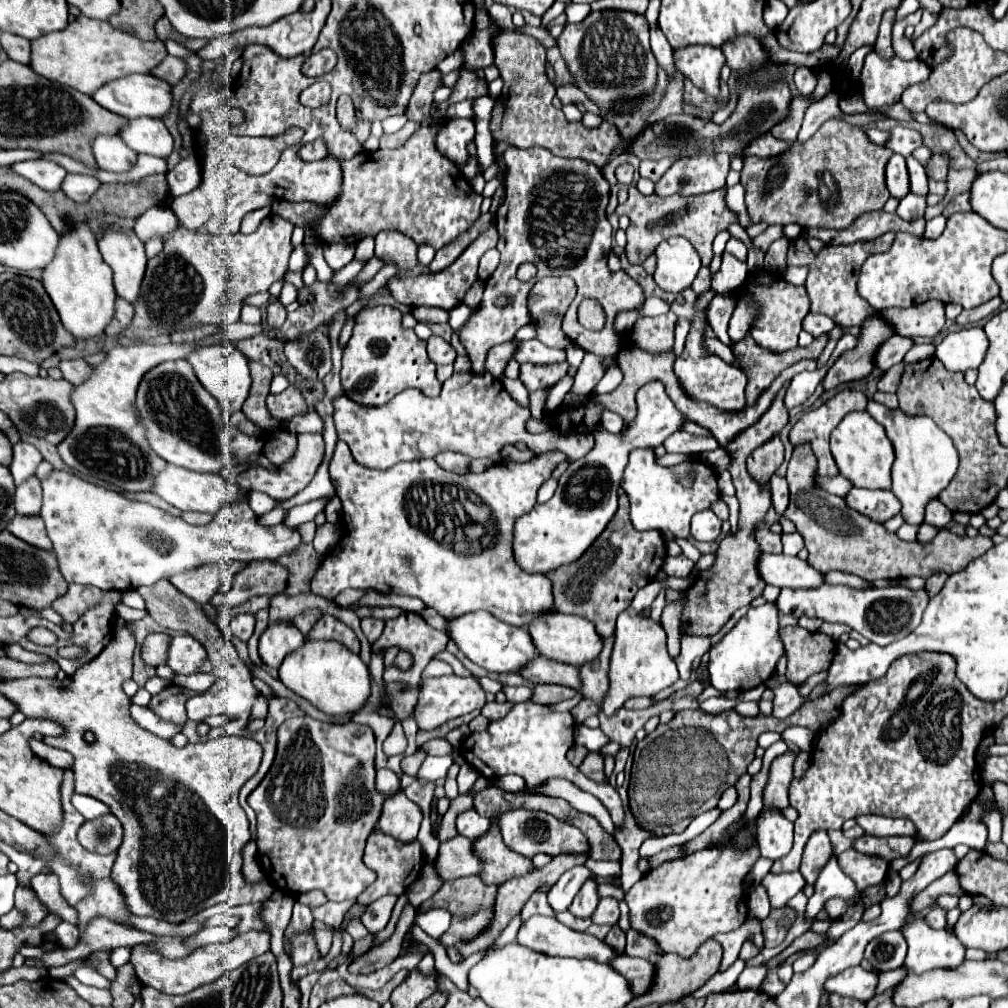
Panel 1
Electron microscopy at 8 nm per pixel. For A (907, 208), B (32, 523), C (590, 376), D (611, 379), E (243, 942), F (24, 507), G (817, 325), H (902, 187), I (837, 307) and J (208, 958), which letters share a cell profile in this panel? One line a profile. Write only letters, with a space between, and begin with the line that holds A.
A
B
C
D
E J
F
G
H
I

